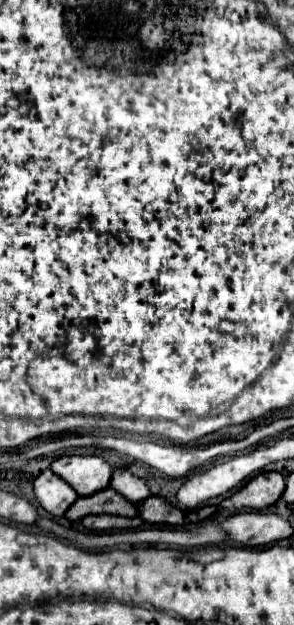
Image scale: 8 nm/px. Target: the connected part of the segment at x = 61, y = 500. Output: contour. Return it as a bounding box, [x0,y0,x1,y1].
[35,470,79,516]

